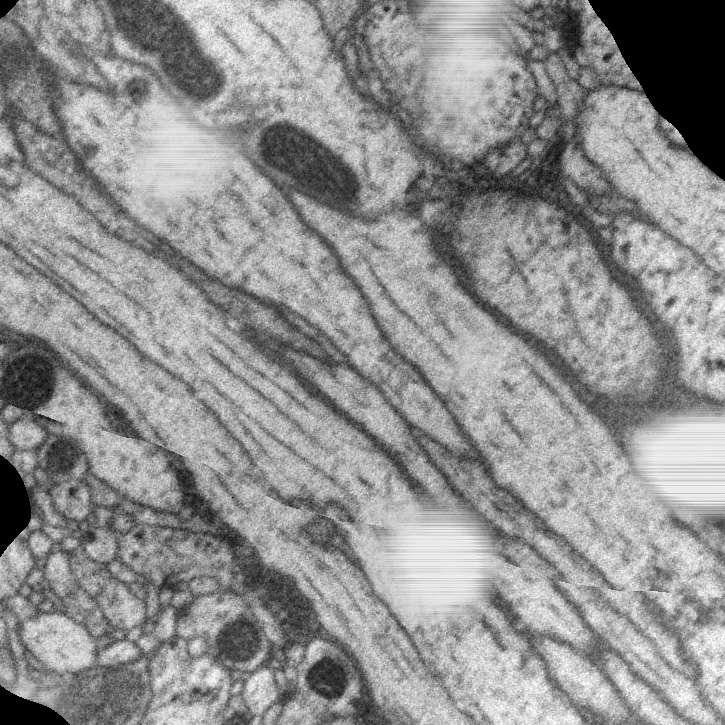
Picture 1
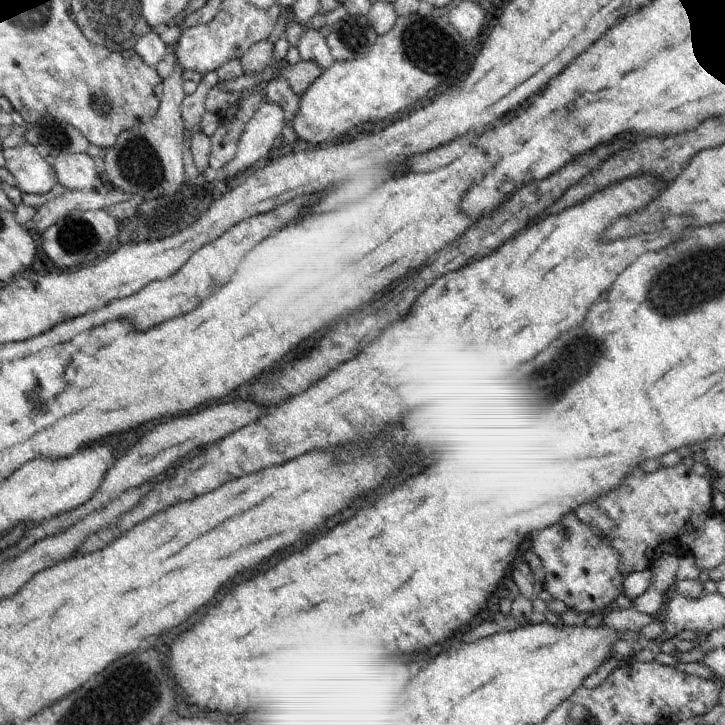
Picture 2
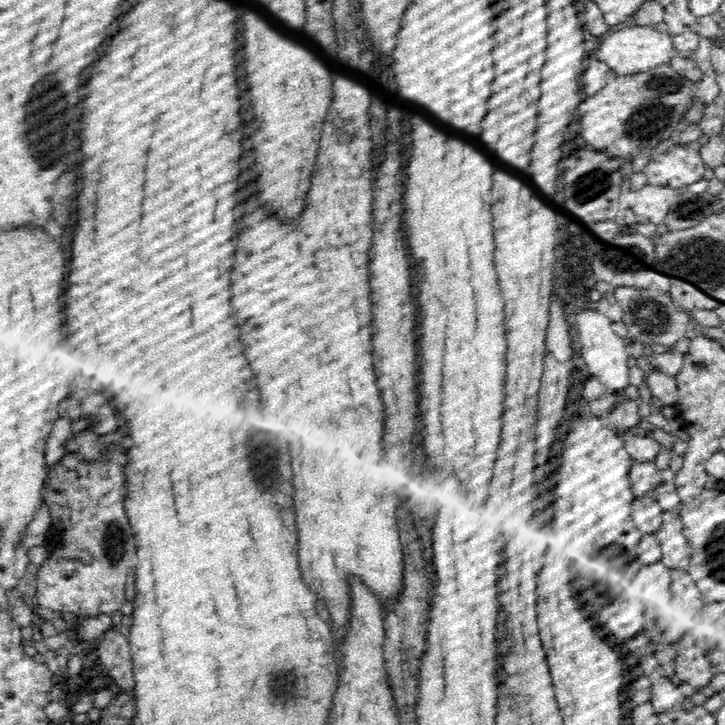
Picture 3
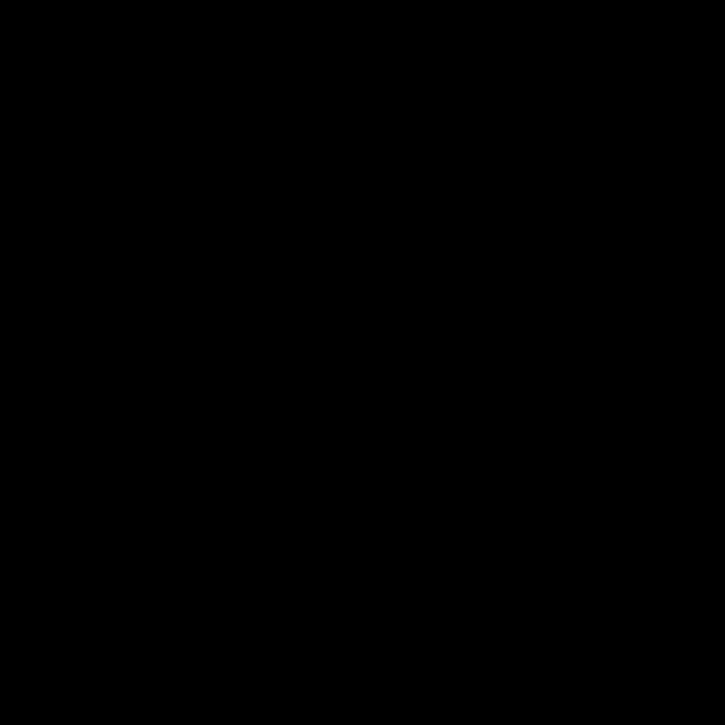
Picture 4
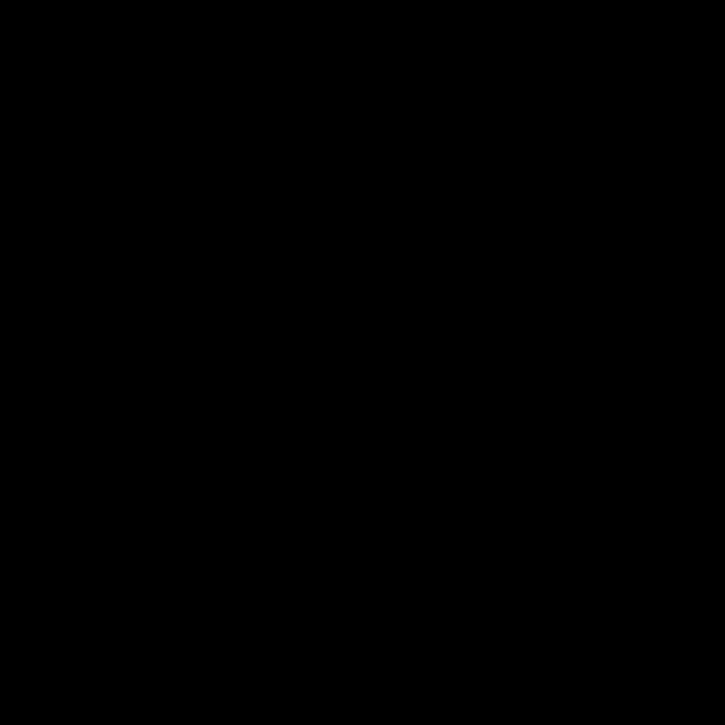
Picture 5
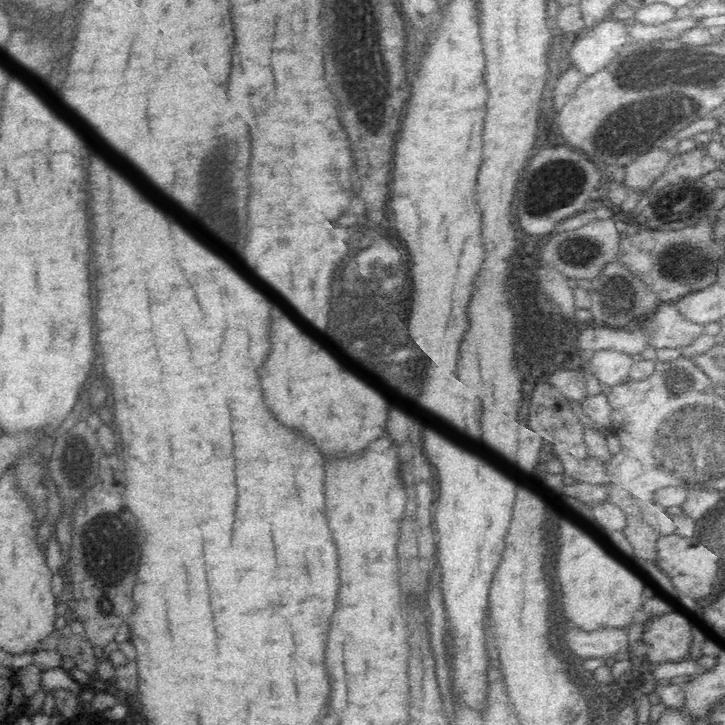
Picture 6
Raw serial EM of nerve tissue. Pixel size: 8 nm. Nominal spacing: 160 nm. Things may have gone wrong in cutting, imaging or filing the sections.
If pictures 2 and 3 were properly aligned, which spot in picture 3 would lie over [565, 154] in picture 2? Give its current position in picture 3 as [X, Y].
[459, 637]

